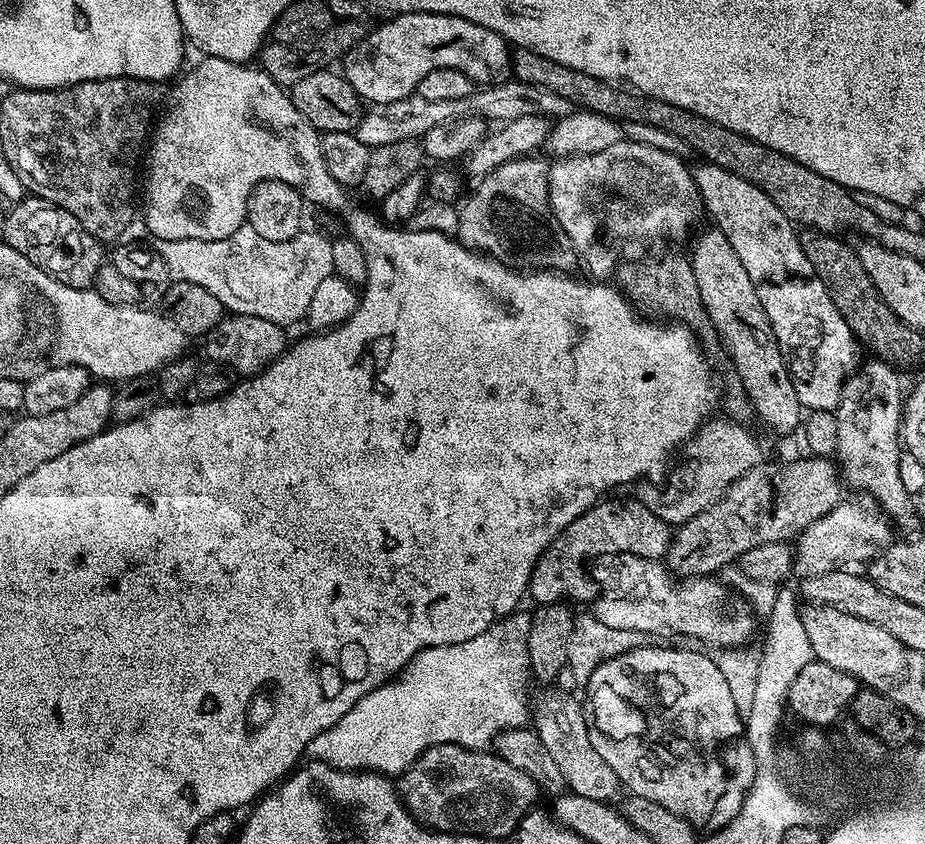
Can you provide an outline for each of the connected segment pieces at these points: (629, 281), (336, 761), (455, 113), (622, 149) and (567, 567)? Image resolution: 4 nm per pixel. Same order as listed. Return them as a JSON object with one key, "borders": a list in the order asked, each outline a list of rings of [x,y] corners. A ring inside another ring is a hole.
{"borders":[[[[656,252],[633,264],[621,263],[618,268],[619,287],[637,313],[648,318],[667,318],[684,324],[696,336],[701,349],[717,347],[718,337],[710,318],[704,313],[698,282],[694,278],[691,259],[680,252]]],[[[520,610],[507,618],[497,619],[496,623],[478,638],[470,638],[461,644],[434,646],[422,650],[397,676],[393,676],[388,683],[379,684],[374,690],[367,692],[358,702],[354,702],[354,706],[350,710],[346,710],[346,714],[342,714],[342,718],[338,718],[338,722],[334,722],[334,726],[330,726],[322,734],[315,736],[308,744],[307,755],[313,761],[328,764],[331,768],[339,768],[341,772],[379,772],[381,776],[396,778],[410,768],[412,763],[428,748],[439,744],[457,744],[463,748],[484,750],[508,729],[525,727],[530,720],[530,706],[524,702],[524,692],[520,689],[520,675],[526,672],[531,621],[531,615],[527,611],[524,613],[524,610]]],[[[504,78],[491,86],[482,86],[474,90],[466,98],[458,98],[450,102],[432,102],[432,108],[424,108],[424,112],[416,112],[416,116],[404,118],[386,117],[383,111],[365,111],[360,125],[355,133],[358,142],[362,142],[368,149],[386,146],[390,142],[416,140],[423,137],[425,132],[434,130],[434,126],[447,124],[449,120],[461,120],[467,116],[481,116],[486,122],[503,122],[522,118],[523,116],[546,116],[559,118],[568,116],[574,111],[574,105],[562,94],[554,94],[554,90],[545,90],[542,86],[530,86],[530,82],[522,82],[515,78]]],[[[627,138],[620,140],[618,146],[609,146],[607,150],[601,150],[599,154],[578,154],[577,156],[561,156],[549,167],[548,170],[548,201],[552,207],[554,218],[558,222],[558,226],[562,226],[567,243],[574,249],[577,257],[585,264],[590,271],[593,272],[593,277],[608,278],[608,275],[617,271],[618,265],[621,263],[624,248],[628,248],[631,244],[636,244],[639,240],[652,240],[655,236],[669,236],[672,240],[680,240],[687,234],[688,228],[695,229],[699,222],[700,216],[705,215],[704,203],[700,197],[698,186],[692,177],[692,171],[689,165],[684,165],[680,161],[681,157],[674,152],[666,150],[658,150],[649,144],[639,144]]],[[[638,498],[633,499],[633,502],[601,499],[593,508],[574,518],[574,522],[566,526],[562,538],[540,555],[528,583],[527,595],[533,596],[537,605],[565,602],[591,605],[602,591],[601,585],[592,584],[584,569],[584,563],[591,556],[600,556],[603,552],[620,552],[619,554],[629,556],[645,556],[648,560],[660,560],[667,553],[673,535],[670,525],[658,518],[654,510],[646,510],[646,506]]]]}

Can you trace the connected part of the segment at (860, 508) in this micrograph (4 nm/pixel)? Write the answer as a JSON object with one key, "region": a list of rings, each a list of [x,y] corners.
{"region":[[[847,500],[836,504],[834,510],[818,517],[805,532],[795,537],[792,570],[797,577],[826,574],[845,566],[860,566],[856,565],[860,563],[863,565],[875,560],[889,544],[893,543],[893,525],[875,503],[859,504],[856,500]]]}

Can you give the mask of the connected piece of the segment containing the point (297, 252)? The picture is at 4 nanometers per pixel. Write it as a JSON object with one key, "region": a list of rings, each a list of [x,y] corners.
{"region":[[[247,226],[234,230],[234,234],[230,234],[230,238],[222,238],[221,240],[156,240],[154,251],[160,260],[166,266],[169,277],[173,281],[181,280],[182,282],[194,282],[194,286],[202,286],[202,290],[206,290],[209,294],[214,294],[214,298],[218,298],[218,302],[229,313],[237,316],[253,316],[254,318],[266,318],[270,322],[281,326],[289,326],[295,320],[303,321],[308,314],[310,306],[310,298],[314,298],[314,290],[321,284],[326,282],[328,276],[333,275],[332,267],[334,266],[334,254],[332,253],[332,240],[329,237],[319,236],[316,232],[307,232],[301,230],[297,232],[293,240],[283,240],[282,242],[270,242],[270,238],[262,238],[262,234],[258,234],[258,230]]]}

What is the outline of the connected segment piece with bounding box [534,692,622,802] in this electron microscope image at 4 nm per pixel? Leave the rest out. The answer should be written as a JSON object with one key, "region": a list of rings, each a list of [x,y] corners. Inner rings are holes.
{"region":[[[548,692],[534,704],[534,730],[538,738],[542,738],[542,746],[562,770],[567,791],[578,794],[582,798],[594,798],[605,802],[615,801],[616,791],[621,791],[620,779],[602,762],[602,754],[594,750],[594,742],[590,742],[588,733],[588,717],[585,709],[572,696],[564,692]]]}

